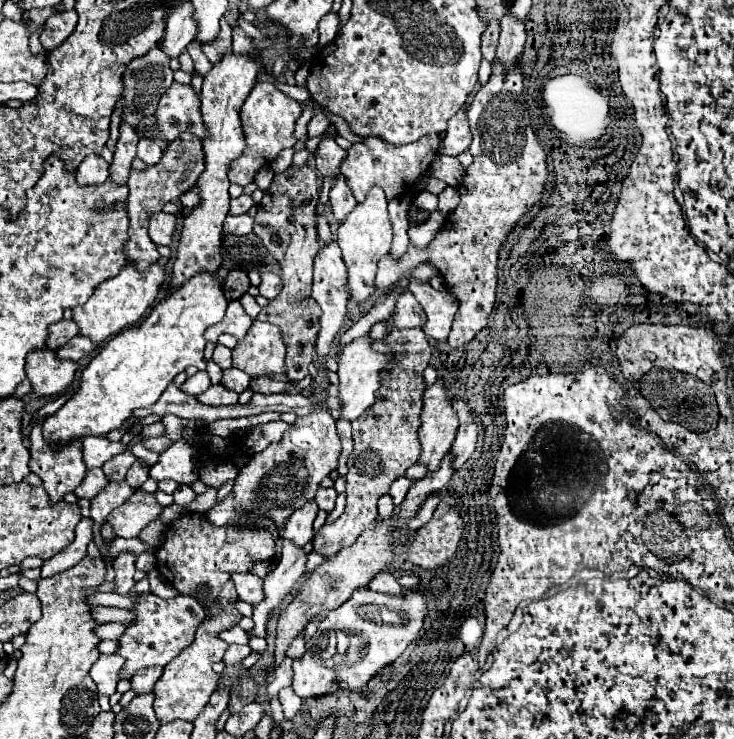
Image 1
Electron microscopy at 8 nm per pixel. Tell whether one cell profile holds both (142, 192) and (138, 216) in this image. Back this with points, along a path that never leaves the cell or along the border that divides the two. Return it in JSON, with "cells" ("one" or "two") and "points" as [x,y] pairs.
{"cells":"one","points":[[134,212]]}

